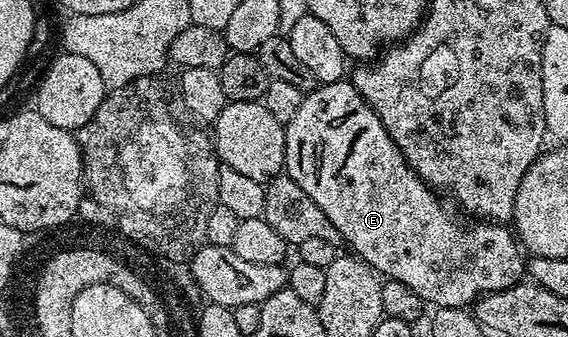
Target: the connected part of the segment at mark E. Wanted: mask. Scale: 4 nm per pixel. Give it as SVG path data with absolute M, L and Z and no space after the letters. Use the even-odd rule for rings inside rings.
M351 80L325 82L307 91L302 108L285 125L284 135L287 177L293 178L298 188L330 216L330 224L338 228L345 243L352 245L351 253L355 257L370 264L385 279L414 288L425 304L433 302L433 307L449 310L468 308L487 294L502 292L525 277L526 254L516 234L499 222L459 222L440 203L441 195L408 166L398 144L390 140L390 132L386 132L374 108L366 104Z

